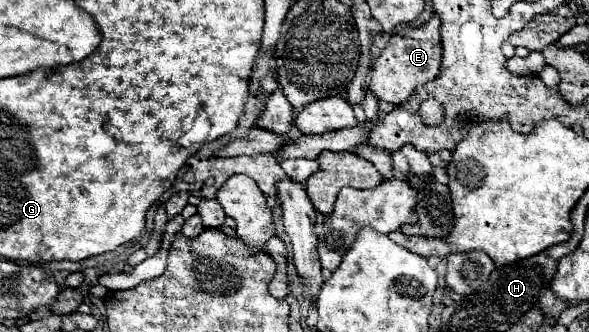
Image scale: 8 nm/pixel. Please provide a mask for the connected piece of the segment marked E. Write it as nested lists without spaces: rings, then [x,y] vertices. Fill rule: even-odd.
[[[436,16],[430,18],[428,24],[420,28],[408,28],[396,32],[382,54],[376,60],[376,66],[372,70],[372,82],[370,90],[376,94],[376,98],[390,102],[390,104],[400,104],[404,102],[420,84],[426,84],[428,80],[436,78],[436,72],[440,70],[440,60],[442,60],[442,44],[440,44],[440,20]]]

